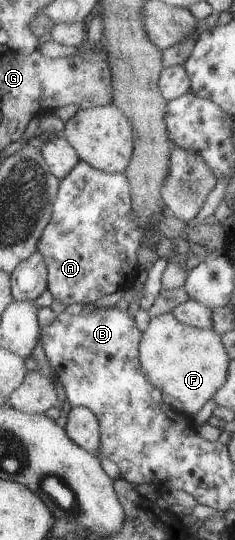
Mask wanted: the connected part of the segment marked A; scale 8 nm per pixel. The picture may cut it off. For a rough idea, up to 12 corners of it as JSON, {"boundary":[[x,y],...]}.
{"boundary":[[80,160],[38,251],[65,305],[131,288],[145,230],[124,173]]}

